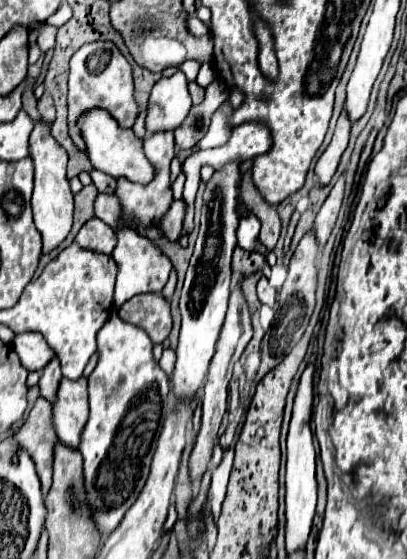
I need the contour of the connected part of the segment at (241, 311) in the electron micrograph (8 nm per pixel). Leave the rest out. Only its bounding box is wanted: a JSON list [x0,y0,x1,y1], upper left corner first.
[190,285,252,489]

